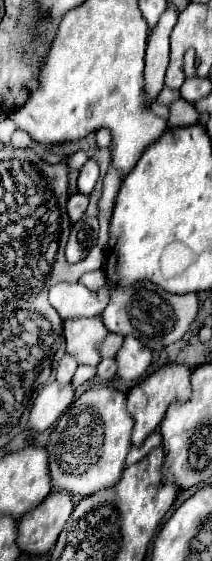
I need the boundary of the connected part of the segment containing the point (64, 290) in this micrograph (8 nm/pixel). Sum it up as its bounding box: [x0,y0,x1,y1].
[49,282,109,320]

